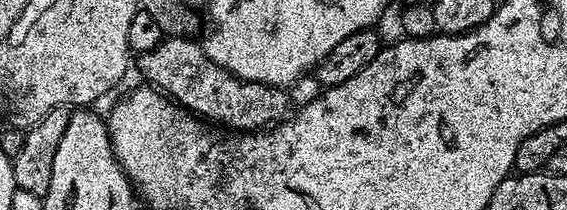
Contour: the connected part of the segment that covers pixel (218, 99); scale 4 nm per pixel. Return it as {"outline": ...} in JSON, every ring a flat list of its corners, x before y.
{"outline":[[190,37,163,38,162,43,156,45,156,49,141,52,137,56,136,67,137,63,139,73,146,78,143,80,149,86,188,111,207,120,219,119,238,133,269,129,291,114,290,99,283,88,237,79,231,71,212,62,204,53,201,42,193,43]]}

